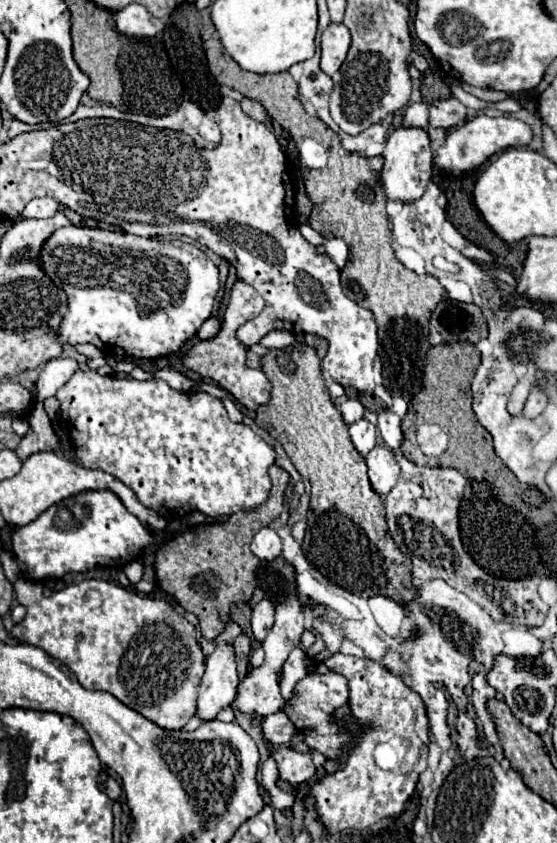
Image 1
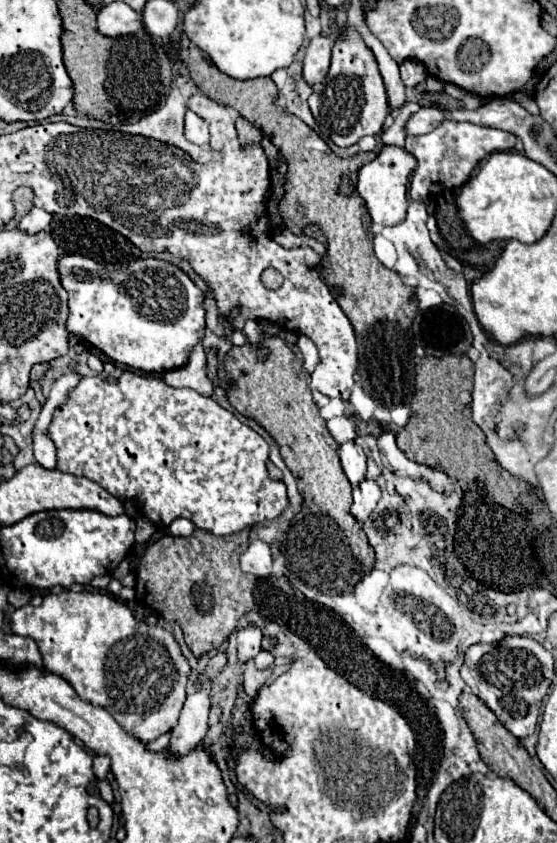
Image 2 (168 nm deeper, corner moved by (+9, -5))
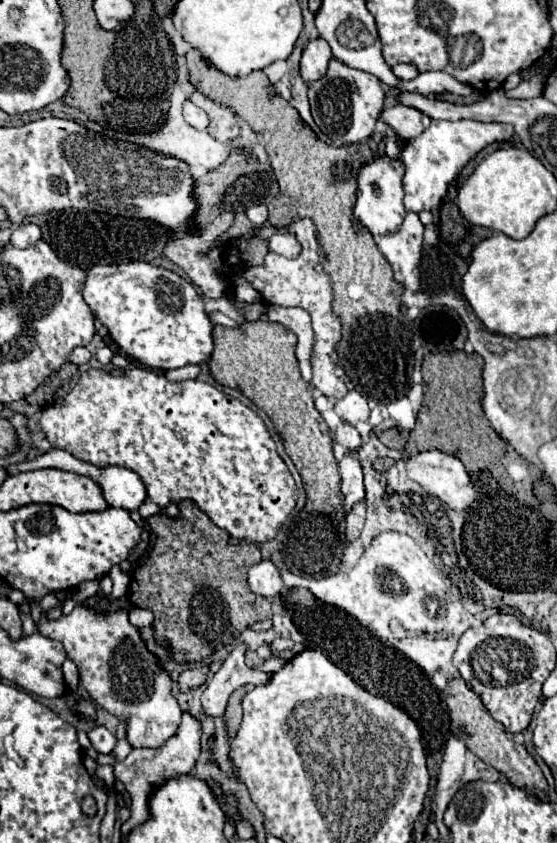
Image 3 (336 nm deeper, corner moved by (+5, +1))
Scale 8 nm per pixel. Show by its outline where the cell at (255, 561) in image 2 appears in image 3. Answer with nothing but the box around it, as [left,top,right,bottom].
[249,560,283,598]

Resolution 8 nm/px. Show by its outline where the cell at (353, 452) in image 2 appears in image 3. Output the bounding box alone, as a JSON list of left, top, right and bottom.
[339,452,363,512]

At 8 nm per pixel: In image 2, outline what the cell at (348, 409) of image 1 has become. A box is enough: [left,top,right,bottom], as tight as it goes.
[327,416,357,444]

